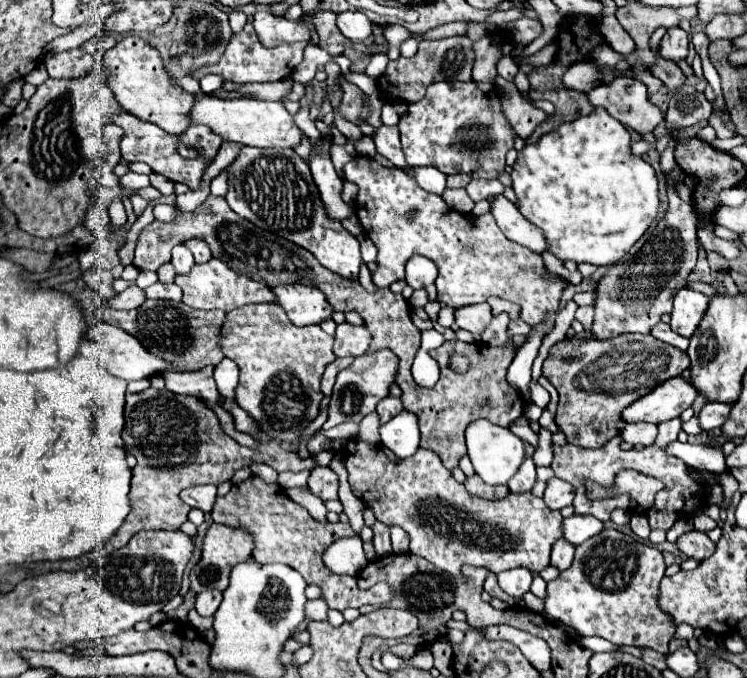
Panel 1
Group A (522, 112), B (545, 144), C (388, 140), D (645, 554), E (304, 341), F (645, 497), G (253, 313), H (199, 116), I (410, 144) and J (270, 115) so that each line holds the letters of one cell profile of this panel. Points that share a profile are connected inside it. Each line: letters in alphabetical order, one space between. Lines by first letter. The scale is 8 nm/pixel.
A
B
C
D
E G
F
H J
I

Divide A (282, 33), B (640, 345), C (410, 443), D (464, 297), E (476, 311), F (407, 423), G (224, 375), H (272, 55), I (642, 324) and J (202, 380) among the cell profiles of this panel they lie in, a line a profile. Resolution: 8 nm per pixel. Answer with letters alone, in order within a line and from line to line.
A
B
C F
D
E
G
H
I
J

